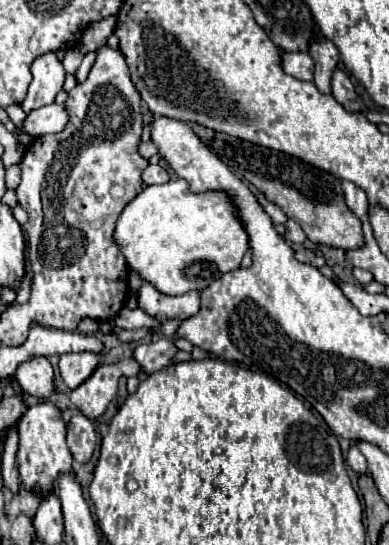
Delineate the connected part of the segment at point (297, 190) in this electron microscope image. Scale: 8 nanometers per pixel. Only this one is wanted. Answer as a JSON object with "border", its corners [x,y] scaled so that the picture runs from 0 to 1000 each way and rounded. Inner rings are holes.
{"border":[[[488,226],[494,240],[524,259],[524,266],[555,281],[602,317],[622,321],[643,332],[689,369],[710,372],[746,402],[766,406],[802,446],[874,453],[874,457],[915,457],[931,453],[931,409],[884,372],[884,354],[874,347],[874,332],[838,314],[807,310],[802,303],[746,288],[720,277],[699,277],[643,259],[535,237],[509,226]]]}

